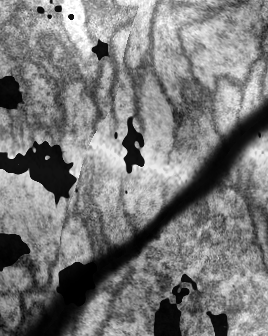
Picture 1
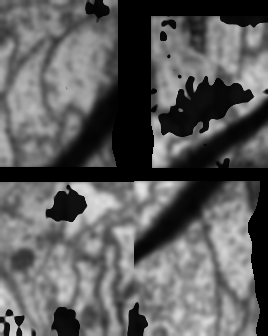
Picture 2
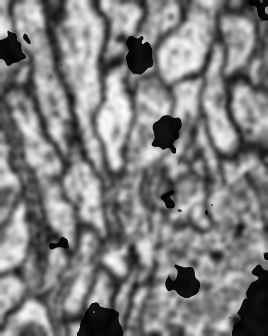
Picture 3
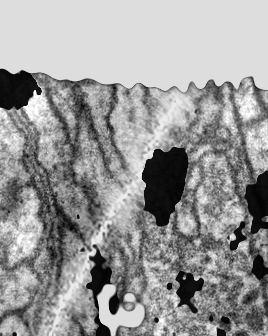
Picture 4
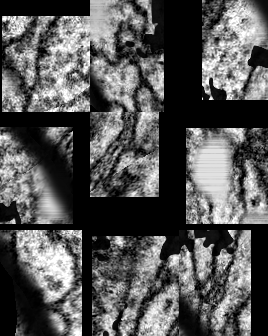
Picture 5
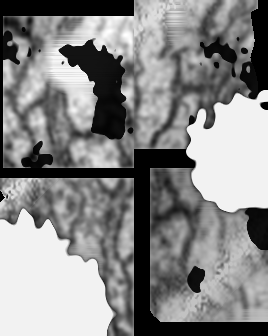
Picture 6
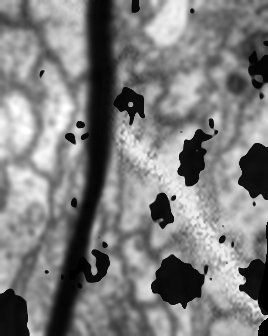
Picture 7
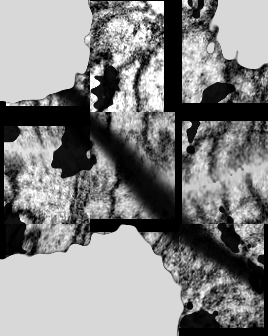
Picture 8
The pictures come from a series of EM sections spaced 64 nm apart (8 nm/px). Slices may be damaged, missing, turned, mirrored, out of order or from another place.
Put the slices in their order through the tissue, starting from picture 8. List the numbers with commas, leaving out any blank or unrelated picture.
8, 2, 7, 1, 6, 3, 4, 5

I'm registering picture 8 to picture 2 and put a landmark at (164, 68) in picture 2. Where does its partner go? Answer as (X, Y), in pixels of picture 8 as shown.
(25, 167)

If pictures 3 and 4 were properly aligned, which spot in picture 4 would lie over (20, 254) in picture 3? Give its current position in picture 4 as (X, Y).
(34, 252)

